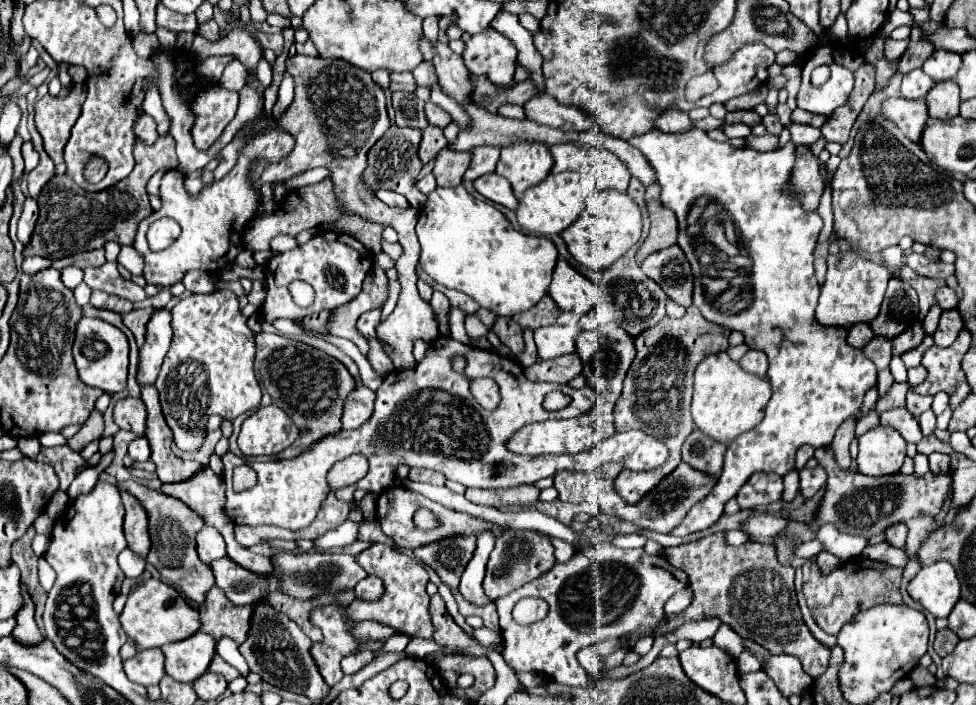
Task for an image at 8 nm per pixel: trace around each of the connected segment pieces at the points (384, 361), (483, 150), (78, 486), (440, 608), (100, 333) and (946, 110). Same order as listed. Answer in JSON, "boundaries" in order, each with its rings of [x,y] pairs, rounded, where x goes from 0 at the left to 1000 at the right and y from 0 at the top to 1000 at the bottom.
{"boundaries":[[[[378,482],[376,511],[378,511],[378,516],[382,519],[382,525],[388,533],[397,533],[399,530],[399,505],[392,499],[392,491],[388,488],[388,482]]],[[[489,207],[487,210],[487,224],[483,227],[474,255],[485,258],[485,255],[489,255],[495,247],[507,244],[507,235],[509,235],[509,227],[511,227],[511,216],[513,216],[511,207]]],[[[114,638],[108,644],[108,647],[103,648],[103,655],[101,655],[97,664],[83,667],[83,670],[79,672],[79,678],[73,684],[73,689],[71,689],[71,695],[69,695],[69,704],[71,704],[71,706],[79,706],[81,701],[91,701],[91,698],[95,695],[95,689],[99,687],[101,672],[115,655],[116,647],[117,641]]],[[[450,843],[442,845],[442,882],[446,885],[446,896],[444,896],[444,908],[448,913],[460,916],[460,919],[472,919],[476,928],[485,928],[485,930],[495,930],[499,925],[499,919],[495,919],[493,913],[489,913],[489,908],[481,905],[468,885],[466,879],[462,879],[456,854]]],[[[83,451],[79,460],[75,505],[81,525],[81,536],[95,550],[103,550],[110,559],[126,556],[130,548],[130,519],[132,519],[132,488],[130,477],[110,460],[103,451]]],[[[976,113],[960,116],[948,142],[954,167],[978,167],[983,162],[983,122]]]]}

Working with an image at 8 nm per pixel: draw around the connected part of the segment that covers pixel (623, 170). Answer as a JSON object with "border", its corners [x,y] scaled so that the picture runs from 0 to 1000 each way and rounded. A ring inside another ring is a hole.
{"border":[[[569,204],[565,207],[565,218],[569,227],[567,244],[595,244],[606,247],[610,252],[612,270],[634,270],[640,272],[644,264],[644,241],[642,235],[630,224],[630,218],[618,210],[595,210],[589,204]]]}

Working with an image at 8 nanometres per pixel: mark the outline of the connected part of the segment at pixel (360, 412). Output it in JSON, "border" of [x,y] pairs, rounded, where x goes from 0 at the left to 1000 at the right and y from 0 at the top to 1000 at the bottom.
{"border":[[[368,545],[364,556],[356,565],[351,584],[351,607],[372,604],[382,587],[382,573],[384,573],[384,556]]]}

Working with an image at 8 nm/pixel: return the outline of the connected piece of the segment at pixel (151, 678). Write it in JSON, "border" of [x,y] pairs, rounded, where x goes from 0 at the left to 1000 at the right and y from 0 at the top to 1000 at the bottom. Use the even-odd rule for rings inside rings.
{"border":[[[165,919],[142,922],[136,933],[128,936],[128,956],[132,965],[136,965],[144,973],[163,970],[163,965],[169,959],[167,936],[169,933],[167,933]]]}

